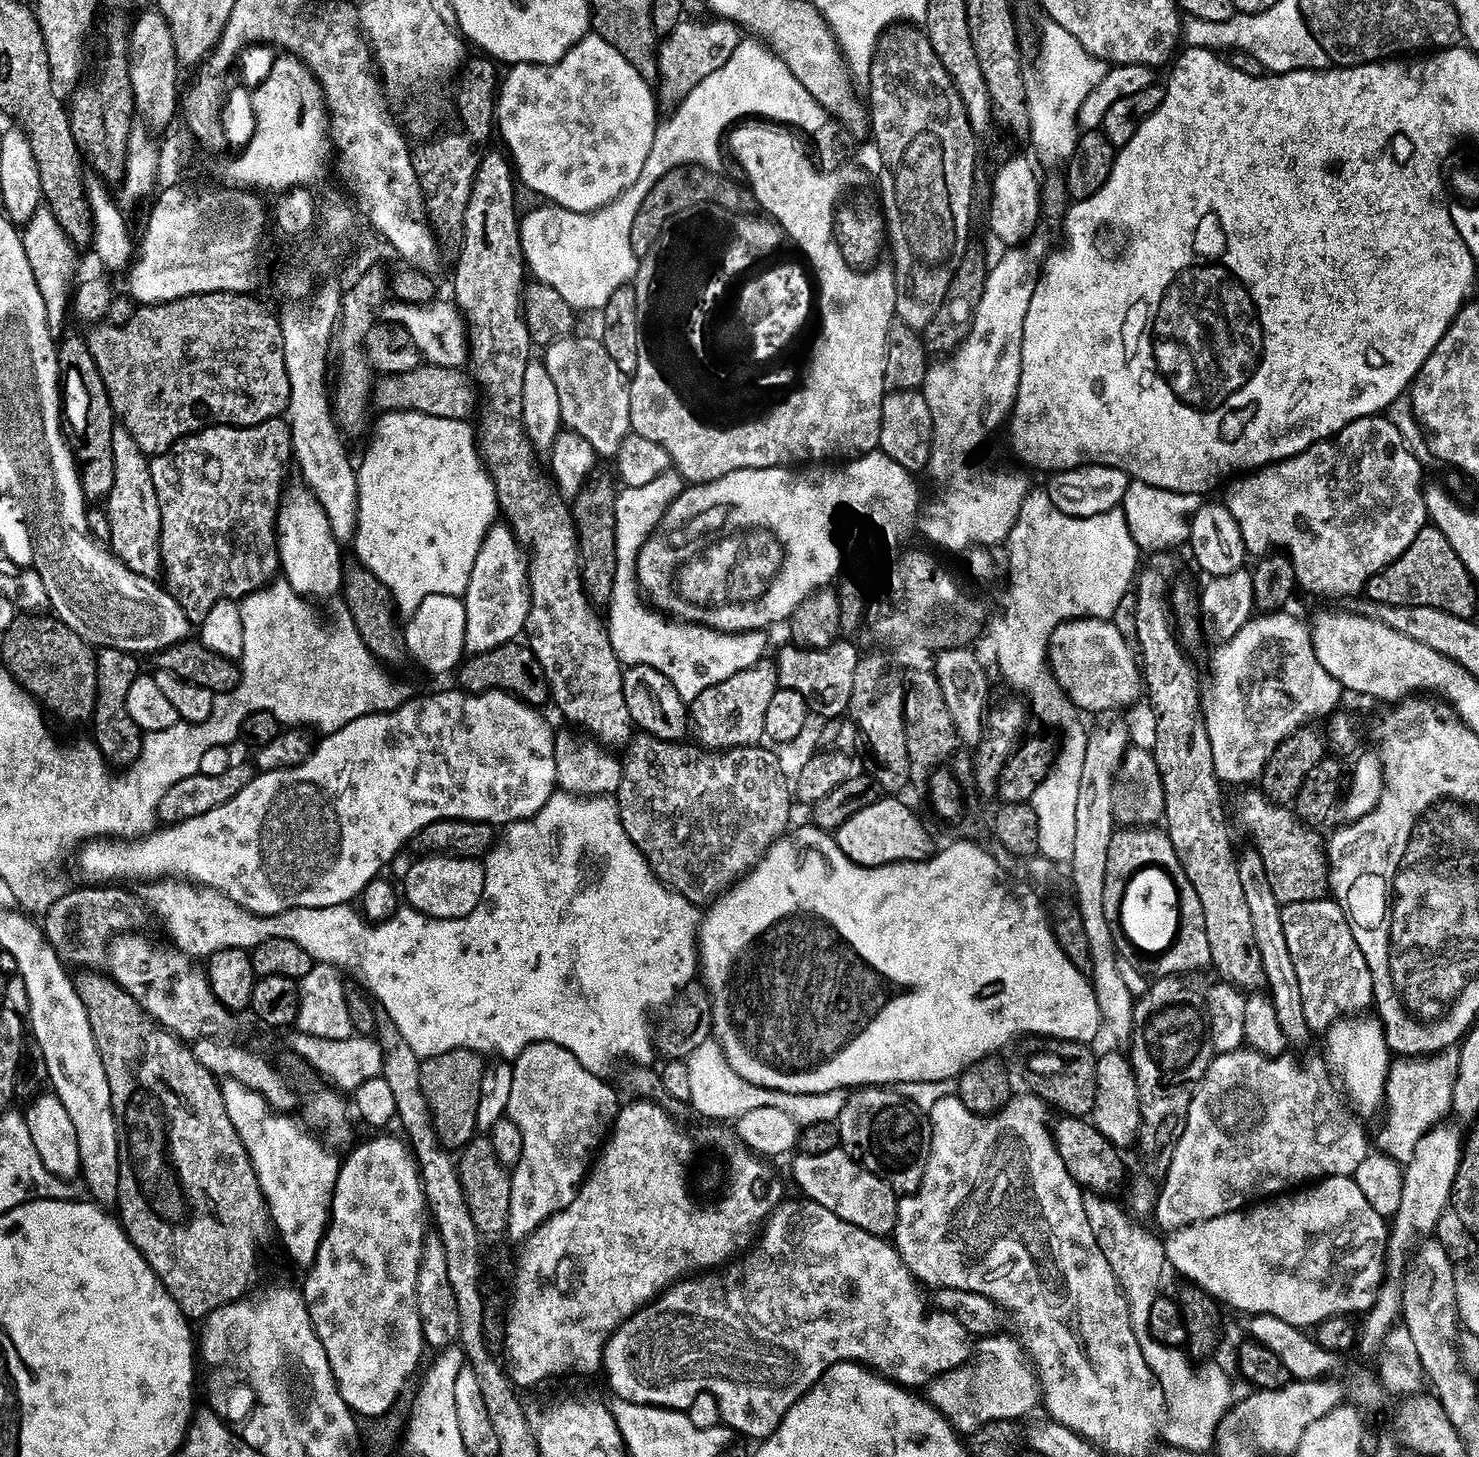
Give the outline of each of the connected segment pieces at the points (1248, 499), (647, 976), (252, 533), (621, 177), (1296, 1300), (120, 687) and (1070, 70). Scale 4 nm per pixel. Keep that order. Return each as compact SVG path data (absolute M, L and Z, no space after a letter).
M1387 415L1363 416L1350 422L1342 430L1338 430L1334 436L1314 442L1304 452L1287 456L1284 460L1274 460L1271 464L1249 471L1247 474L1237 475L1231 481L1233 484L1229 486L1228 493L1222 496L1222 503L1234 516L1247 551L1253 557L1259 558L1273 550L1279 550L1290 558L1290 562L1294 566L1297 585L1301 589L1305 588L1306 591L1313 592L1316 596L1357 595L1356 597L1359 597L1367 589L1368 579L1374 574L1378 574L1378 570L1382 570L1390 562L1394 562L1394 558L1398 558L1402 554L1402 550L1406 550L1406 546L1410 546L1410 542L1414 542L1414 534L1418 534L1418 530L1422 530L1428 520L1428 511L1424 505L1424 488L1422 483L1420 484L1420 468L1422 468L1422 461L1409 450L1398 426L1394 426L1394 422L1390 422Z
M557 790L553 792L550 799L544 803L542 810L538 810L528 820L515 820L512 824L507 825L507 827L503 829L503 832L504 840L497 839L483 857L482 863L485 870L485 886L482 890L480 900L474 906L470 914L466 914L465 917L458 919L431 918L420 912L416 912L415 909L409 906L400 906L388 920L383 920L380 923L369 923L355 907L352 909L353 905L351 903L339 904L338 906L326 906L325 908L295 908L294 910L286 910L282 914L276 914L274 916L256 916L252 912L246 911L245 908L238 907L237 904L226 898L220 892L216 891L215 888L197 886L191 882L185 882L180 878L159 878L145 883L143 885L144 892L142 891L142 900L146 905L147 911L151 913L151 915L153 912L153 914L156 915L162 923L168 924L168 932L172 935L173 940L171 940L171 943L175 945L179 951L182 951L193 958L199 958L199 956L201 956L201 958L207 958L209 956L213 956L216 952L226 950L227 948L251 950L270 938L287 938L289 942L298 942L298 946L302 946L302 950L306 950L306 954L310 954L313 961L322 964L335 964L336 967L341 970L353 968L356 972L360 971L360 978L365 984L363 984L363 987L367 989L370 994L370 991L372 991L373 996L377 1000L375 1000L375 1003L393 1019L394 1025L398 1026L399 1033L402 1034L403 1038L406 1038L407 1045L409 1045L410 1048L414 1050L414 1054L420 1058L431 1058L438 1054L446 1054L450 1050L458 1050L459 1048L469 1048L471 1052L479 1052L481 1054L497 1052L497 1054L500 1055L498 1056L500 1058L515 1058L521 1051L523 1051L524 1048L531 1044L546 1042L551 1046L570 1050L570 1054L574 1054L574 1058L578 1058L578 1062L582 1062L582 1066L586 1066L586 1070L590 1070L596 1076L604 1076L605 1074L608 1074L608 1071L610 1071L611 1068L619 1062L619 1060L633 1060L633 1062L636 1063L633 1065L636 1066L651 1065L653 1063L651 1061L652 1056L654 1057L654 1024L653 1021L648 1021L648 1015L650 1015L655 1008L660 1010L671 1004L672 1001L675 1000L677 994L679 994L679 992L681 992L687 984L693 983L694 977L698 972L698 933L700 931L700 922L702 919L701 909L697 907L697 905L690 903L686 898L682 898L682 894L678 894L665 886L662 881L660 881L660 879L652 873L650 866L646 862L646 858L638 850L638 846L634 846L634 842L630 842L630 838L626 834L626 830L622 830L622 822L620 821L620 815L618 814L618 806L611 795L569 795L561 790Z
M279 416L249 428L235 428L232 424L218 424L211 428L203 428L200 432L193 432L191 436L183 436L181 440L177 440L172 445L170 454L161 454L155 457L154 477L158 506L161 507L160 567L162 584L178 602L178 606L182 606L189 625L199 626L206 618L206 614L210 614L210 610L219 600L240 602L245 596L267 585L281 571L279 550L276 545L276 516L279 514L281 497L286 489L284 475L288 472L288 463L290 466L293 460L291 427L288 425L287 419Z
M589 34L574 44L569 52L565 52L558 62L553 64L513 64L507 71L505 76L503 73L502 83L498 88L494 124L498 129L498 136L500 132L501 138L504 139L505 146L503 145L503 147L514 165L515 175L521 185L524 183L530 191L545 196L543 199L555 204L557 208L569 208L571 212L583 214L594 212L597 208L605 208L610 201L617 200L634 183L638 174L642 174L642 165L646 163L646 154L650 154L650 146L654 142L656 133L658 96L653 85L644 80L642 74L638 74L638 70L634 70L634 66L630 66L630 62L626 62L626 58L622 58L622 54L618 50L614 50L614 46L610 46L610 42L606 42L601 36Z
M1355 1175L1325 1176L1323 1180L1317 1180L1303 1190L1292 1190L1287 1194L1280 1194L1275 1198L1268 1198L1263 1202L1245 1206L1239 1212L1227 1212L1218 1218L1199 1220L1197 1224L1179 1228L1175 1233L1169 1233L1163 1241L1164 1258L1171 1271L1173 1268L1178 1275L1184 1276L1180 1278L1183 1278L1187 1283L1196 1284L1202 1290L1206 1290L1212 1296L1212 1299L1221 1305L1227 1306L1229 1304L1230 1307L1244 1312L1243 1314L1265 1312L1274 1318L1282 1318L1282 1322L1290 1322L1297 1328L1304 1330L1331 1316L1356 1314L1352 1312L1360 1314L1371 1307L1377 1289L1385 1278L1385 1252L1388 1249L1389 1229L1385 1217L1380 1216L1378 1210L1374 1210L1374 1206L1370 1206L1370 1202L1366 1202L1366 1194L1362 1194L1362 1190L1358 1190Z
M102 648L96 652L97 702L90 719L90 727L92 726L90 736L105 760L112 766L132 764L138 758L142 747L140 727L136 725L126 706L126 694L130 694L130 686L138 675L136 660L135 655L113 648Z
M1045 23L1044 33L1040 36L1040 53L1032 65L1023 69L1024 90L1028 99L1030 114L1030 141L1040 164L1044 168L1052 168L1056 159L1066 162L1072 156L1078 139L1077 124L1080 106L1086 94L1102 82L1108 72L1109 65L1084 49L1070 34L1070 30L1062 30L1062 26Z

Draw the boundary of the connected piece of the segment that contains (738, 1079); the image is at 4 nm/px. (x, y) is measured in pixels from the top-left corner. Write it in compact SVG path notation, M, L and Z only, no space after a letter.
M709 1038L706 1042L702 1042L697 1050L694 1050L687 1059L688 1075L690 1079L690 1100L689 1105L702 1116L706 1118L714 1118L716 1122L720 1119L737 1120L742 1114L746 1114L749 1110L758 1110L759 1107L775 1107L777 1110L783 1110L786 1114L790 1114L795 1118L797 1125L813 1124L816 1121L836 1120L847 1101L847 1093L840 1089L838 1091L823 1092L820 1095L810 1094L790 1094L784 1091L771 1091L769 1088L756 1086L752 1082L747 1082L746 1078L742 1078L735 1070L732 1069L729 1062L725 1058L724 1051L714 1038Z

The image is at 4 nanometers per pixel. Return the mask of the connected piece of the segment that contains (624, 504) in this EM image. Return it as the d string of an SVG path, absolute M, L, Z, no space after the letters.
M669 470L646 482L646 486L621 487L617 491L614 506L616 569L612 597L606 605L606 623L610 646L614 646L614 654L620 659L621 665L645 664L661 671L674 684L681 698L691 702L698 698L698 694L702 694L702 690L721 684L726 678L761 663L765 659L768 640L775 646L785 643L786 628L784 624L772 624L766 631L719 632L717 628L705 628L703 624L669 622L644 600L645 605L640 601L642 589L636 578L636 559L642 546L648 543L660 525L664 511L685 487L686 481L679 472Z

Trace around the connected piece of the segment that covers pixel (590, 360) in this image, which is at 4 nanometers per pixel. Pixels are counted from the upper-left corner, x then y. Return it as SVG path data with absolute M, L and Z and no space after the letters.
M563 336L543 349L542 362L558 390L560 423L578 433L593 447L597 457L615 457L630 434L629 377L606 354L603 339L592 336Z

